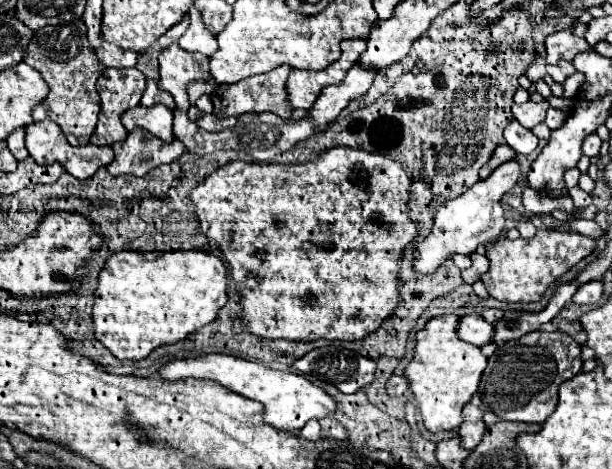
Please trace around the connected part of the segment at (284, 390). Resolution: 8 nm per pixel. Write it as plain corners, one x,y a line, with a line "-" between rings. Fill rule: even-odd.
209,353
209,355
201,355
193,359
173,359
165,363
157,373
165,381
179,381
185,377
211,379
237,395
259,401
263,403
263,419
277,429
301,429
309,419
323,419
331,415
335,409
335,401
321,387
307,381
303,375
275,371
275,369
263,367
261,363
239,359
233,355

